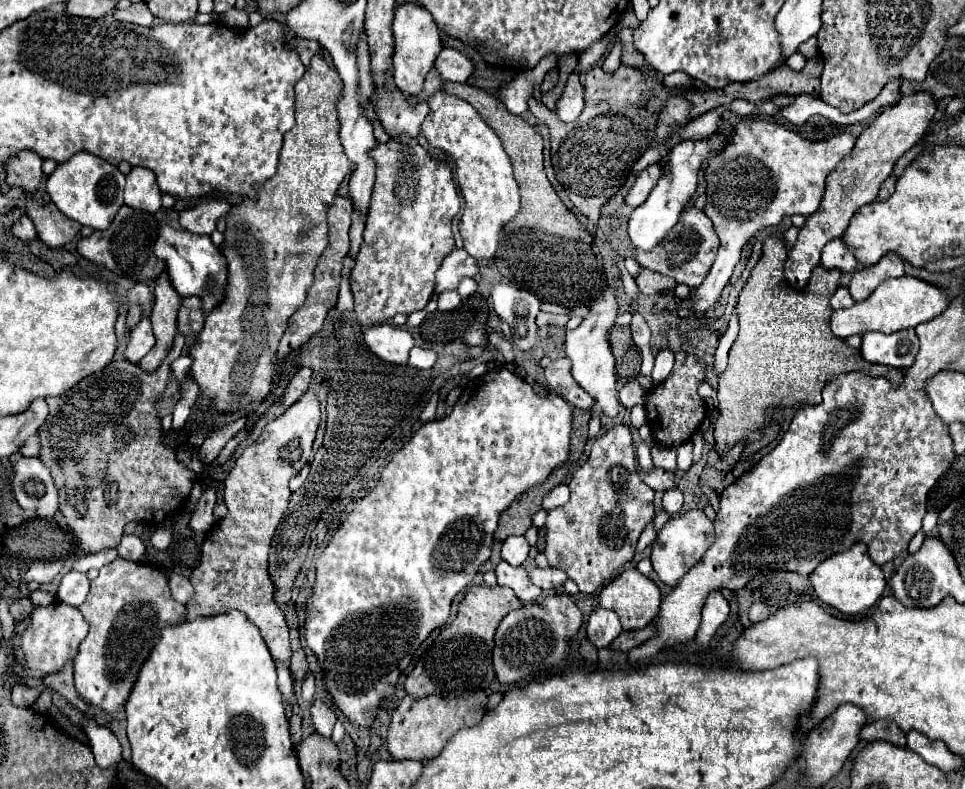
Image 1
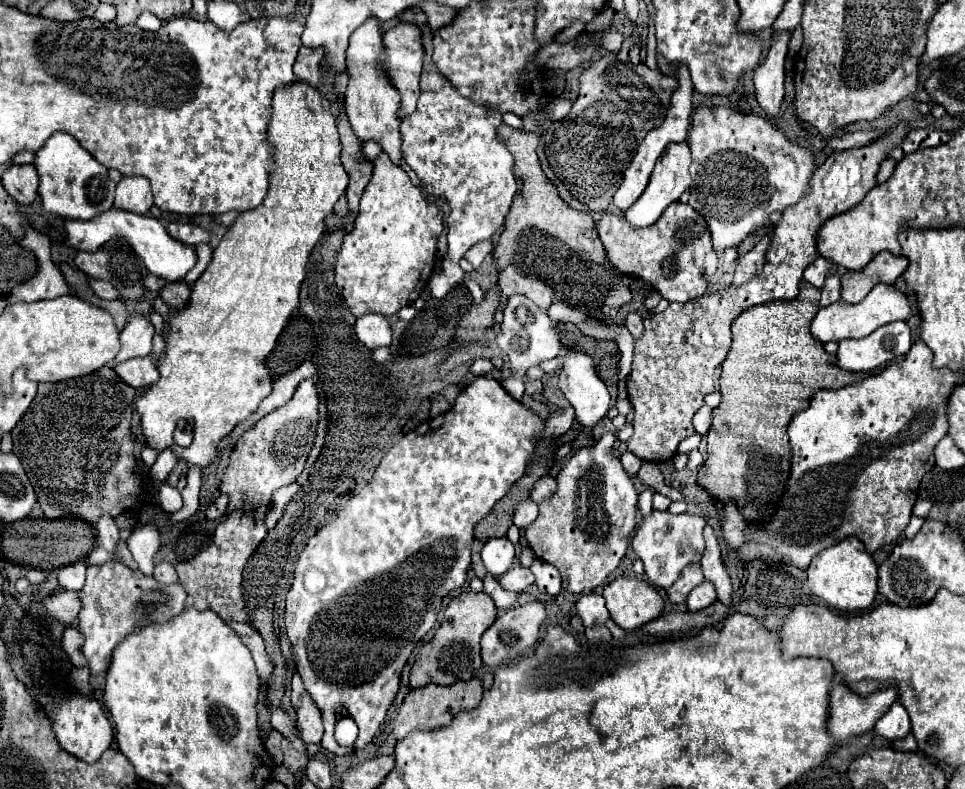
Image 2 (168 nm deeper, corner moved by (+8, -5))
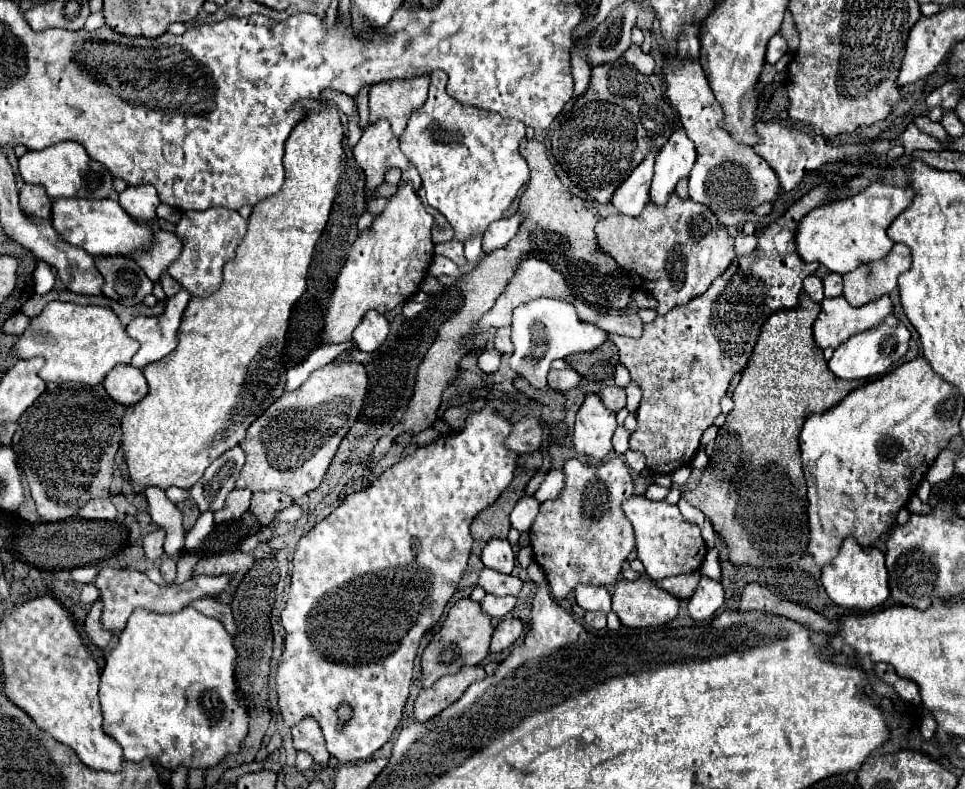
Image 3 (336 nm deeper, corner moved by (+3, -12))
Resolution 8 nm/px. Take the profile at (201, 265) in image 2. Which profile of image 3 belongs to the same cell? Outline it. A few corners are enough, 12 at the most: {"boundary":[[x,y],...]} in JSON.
{"boundary":[[187,289],[169,299],[161,317],[127,325],[139,351],[131,365],[163,359],[177,347],[177,329],[191,299]]}

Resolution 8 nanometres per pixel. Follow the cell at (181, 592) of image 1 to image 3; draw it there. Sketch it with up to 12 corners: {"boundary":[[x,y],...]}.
{"boundary":[[163,557],[159,571],[167,585],[175,581],[177,567],[171,557]]}

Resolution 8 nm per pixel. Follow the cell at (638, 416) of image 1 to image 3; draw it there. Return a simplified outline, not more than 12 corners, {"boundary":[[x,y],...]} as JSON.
{"boundary":[[615,385],[601,389],[603,403],[611,411],[625,407],[625,391]]}

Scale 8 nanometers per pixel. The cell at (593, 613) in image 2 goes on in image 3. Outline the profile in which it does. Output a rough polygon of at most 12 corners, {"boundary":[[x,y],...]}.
{"boundary":[[579,585],[579,607],[609,613],[611,595],[605,587]]}

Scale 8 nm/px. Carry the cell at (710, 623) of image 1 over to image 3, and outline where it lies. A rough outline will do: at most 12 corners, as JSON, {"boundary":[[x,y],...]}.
{"boundary":[[701,577],[689,599],[695,621],[709,619],[723,605],[721,583]]}

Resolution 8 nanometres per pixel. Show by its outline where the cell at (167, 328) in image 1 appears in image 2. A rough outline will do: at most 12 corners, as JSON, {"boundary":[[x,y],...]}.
{"boundary":[[132,358],[114,364],[118,378],[144,390],[158,380],[156,360]]}

